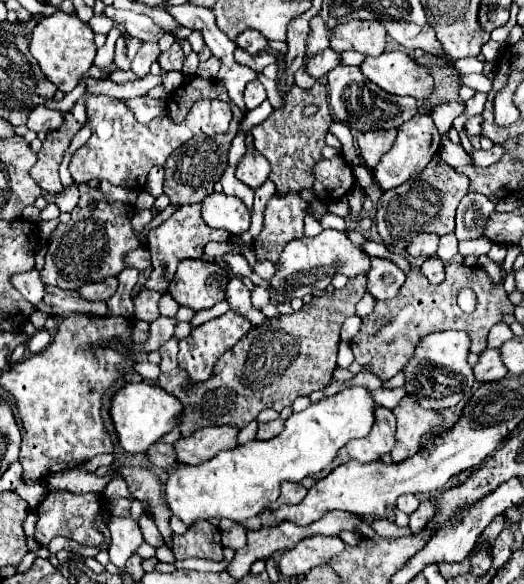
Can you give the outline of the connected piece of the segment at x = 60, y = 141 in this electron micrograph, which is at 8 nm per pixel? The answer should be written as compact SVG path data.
M64 112L64 126L60 130L52 130L46 134L46 140L42 142L42 148L38 152L38 162L30 168L32 180L48 194L60 194L62 182L58 176L58 166L62 162L62 156L72 140L72 136L80 130L80 124L72 116L72 112Z

